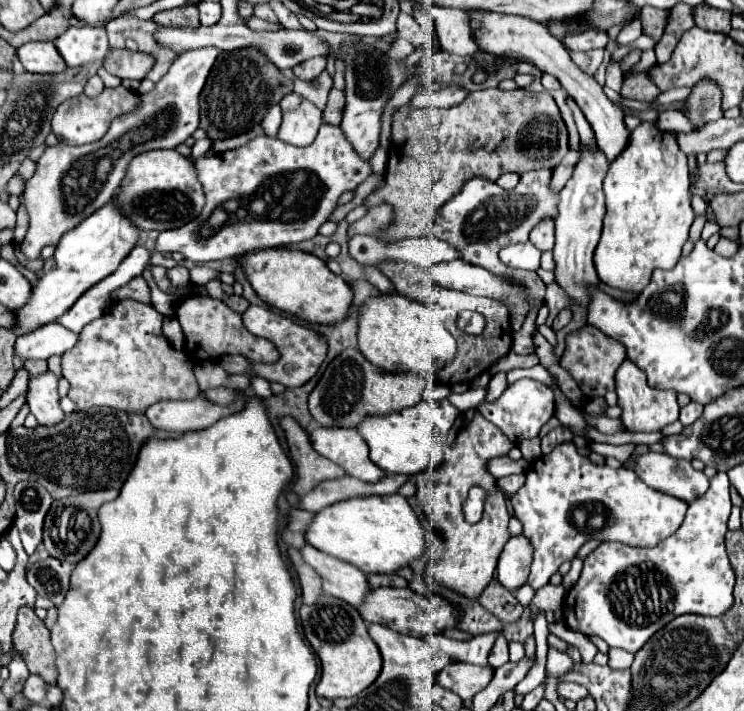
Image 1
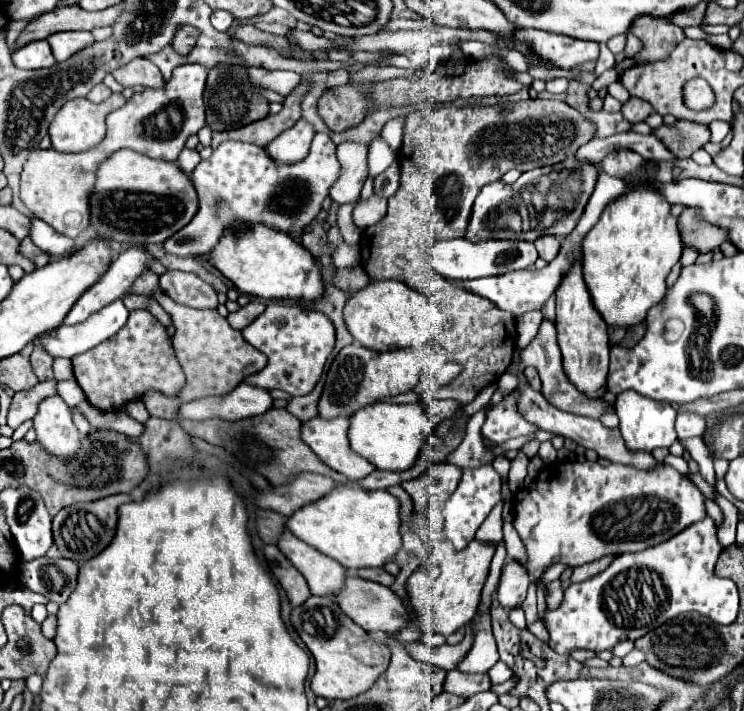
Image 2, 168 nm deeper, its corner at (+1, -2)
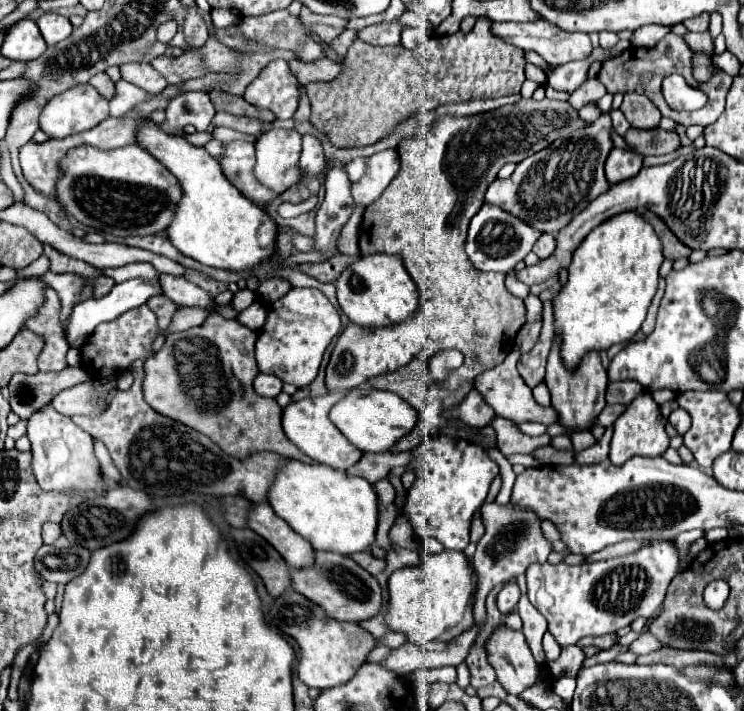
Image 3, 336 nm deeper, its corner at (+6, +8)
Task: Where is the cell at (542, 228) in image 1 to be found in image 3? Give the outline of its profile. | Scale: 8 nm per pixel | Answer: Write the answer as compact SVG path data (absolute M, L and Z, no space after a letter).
M543 233L537 239L537 243L533 245L533 253L537 253L537 257L541 257L541 259L549 257L553 253L553 249L555 249L555 237L549 233Z

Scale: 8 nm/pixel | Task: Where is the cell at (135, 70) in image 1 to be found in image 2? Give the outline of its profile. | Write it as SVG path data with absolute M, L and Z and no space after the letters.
M134 59L112 73L114 79L122 87L148 87L148 89L162 89L166 81L162 79L160 69L150 59Z

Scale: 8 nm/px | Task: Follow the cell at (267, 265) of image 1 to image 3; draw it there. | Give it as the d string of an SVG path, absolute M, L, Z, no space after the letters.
M153 123L145 125L139 137L139 145L179 177L183 199L177 205L177 213L167 235L183 255L203 265L227 271L249 271L273 257L277 241L275 219L265 209L243 197L203 147L193 147L177 135L165 135Z

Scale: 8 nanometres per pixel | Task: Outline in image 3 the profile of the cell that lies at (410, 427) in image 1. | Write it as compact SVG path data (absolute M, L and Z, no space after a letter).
M353 389L345 399L341 399L329 413L337 429L361 451L365 453L387 453L405 437L419 421L419 413L413 405L405 403L397 393L379 389Z

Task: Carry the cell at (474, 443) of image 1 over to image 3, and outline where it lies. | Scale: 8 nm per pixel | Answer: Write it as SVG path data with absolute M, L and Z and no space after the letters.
M445 549L443 553L427 555L421 561L421 565L397 569L389 577L389 613L385 615L385 621L391 631L401 631L407 635L407 639L411 643L425 647L429 641L439 639L443 635L443 631L447 631L449 627L455 627L463 619L463 613L471 599L471 593L473 593L473 569L471 569L469 557L461 551Z

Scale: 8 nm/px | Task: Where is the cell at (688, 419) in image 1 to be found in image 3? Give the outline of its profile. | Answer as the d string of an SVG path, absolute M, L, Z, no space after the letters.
M675 409L671 415L669 415L669 423L679 431L679 435L683 435L687 429L689 429L689 425L691 425L691 415L685 411L685 409Z

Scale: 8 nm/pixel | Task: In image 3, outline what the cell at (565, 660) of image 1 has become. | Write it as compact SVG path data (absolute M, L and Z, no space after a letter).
M521 595L519 603L517 603L517 611L519 611L521 619L523 619L523 635L525 635L527 643L529 643L529 647L531 647L531 653L535 657L543 655L543 651L541 651L541 639L543 639L543 635L547 631L545 617L529 603L527 595Z

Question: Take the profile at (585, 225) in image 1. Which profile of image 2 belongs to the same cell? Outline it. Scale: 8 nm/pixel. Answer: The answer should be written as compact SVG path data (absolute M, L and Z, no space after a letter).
M572 267L562 279L556 291L556 331L558 331L558 347L562 351L562 367L568 381L588 399L600 399L606 393L606 375L610 361L608 347L608 331L600 313L594 309L586 283L582 279L582 267Z

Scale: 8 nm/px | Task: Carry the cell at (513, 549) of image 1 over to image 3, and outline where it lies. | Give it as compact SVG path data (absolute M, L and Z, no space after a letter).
M507 581L507 583L503 585L503 589L499 591L499 595L497 595L497 607L499 607L499 611L501 611L503 615L515 611L519 597L521 597L519 585L517 585L515 581Z

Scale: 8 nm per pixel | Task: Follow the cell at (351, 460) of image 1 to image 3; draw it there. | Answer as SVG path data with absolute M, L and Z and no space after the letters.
M335 391L335 393L327 393L323 397L315 397L315 399L301 399L301 401L293 401L283 409L283 431L285 435L311 459L329 465L333 469L349 469L351 465L355 465L361 459L361 451L357 447L353 447L345 435L333 425L333 421L329 419L329 411L331 407L341 401L348 391Z

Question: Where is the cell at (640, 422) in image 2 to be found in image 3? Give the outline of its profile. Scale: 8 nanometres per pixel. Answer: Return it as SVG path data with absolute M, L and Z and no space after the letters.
M641 391L623 411L623 415L615 421L615 431L611 439L611 451L609 459L615 465L623 465L629 457L641 455L641 457L657 457L669 447L669 435L665 431L667 419L661 415L661 405L651 397L649 391Z

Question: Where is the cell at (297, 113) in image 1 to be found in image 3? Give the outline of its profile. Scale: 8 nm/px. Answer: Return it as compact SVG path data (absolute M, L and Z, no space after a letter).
M271 129L255 141L255 177L273 191L283 193L299 177L301 133L297 129Z

